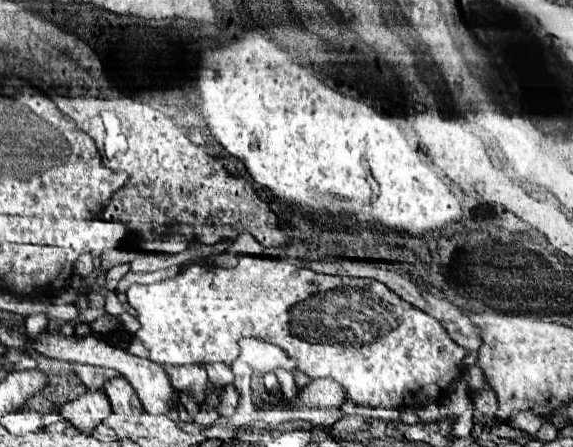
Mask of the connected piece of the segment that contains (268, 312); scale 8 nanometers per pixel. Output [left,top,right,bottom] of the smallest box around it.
[126,256,466,408]

